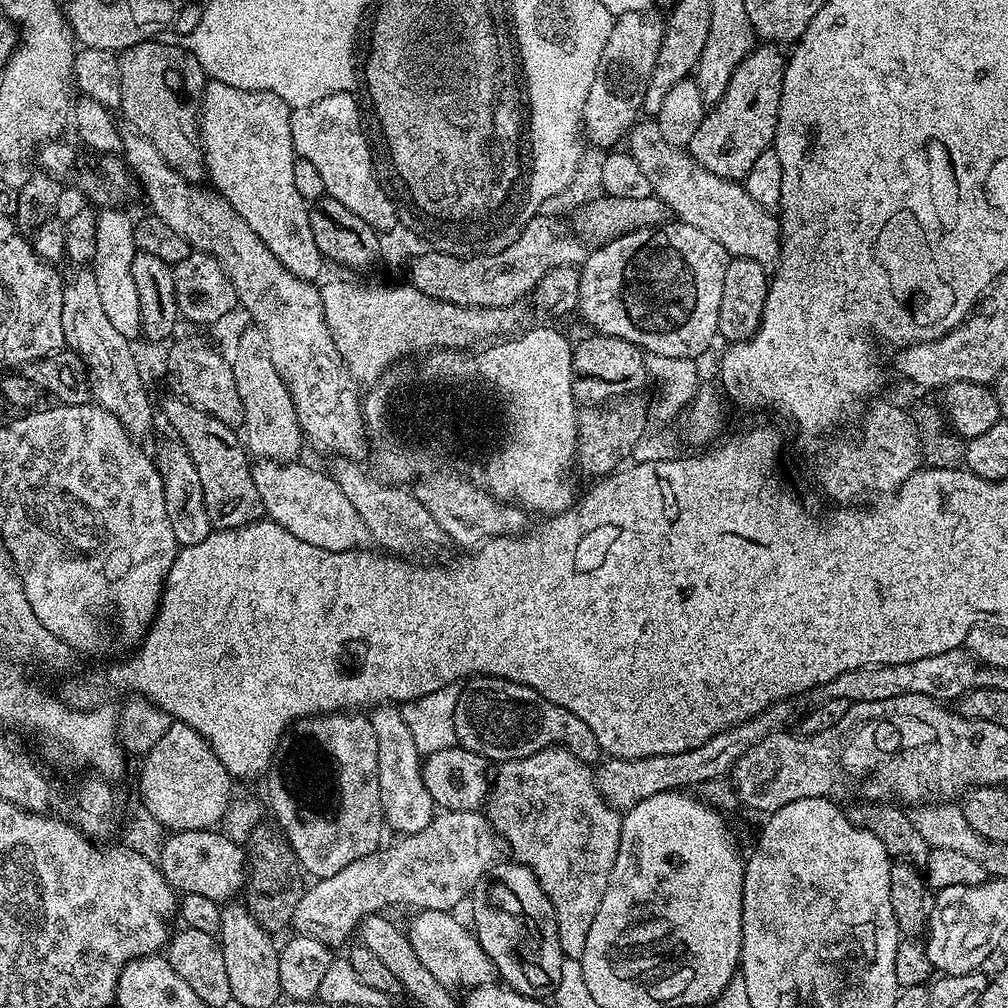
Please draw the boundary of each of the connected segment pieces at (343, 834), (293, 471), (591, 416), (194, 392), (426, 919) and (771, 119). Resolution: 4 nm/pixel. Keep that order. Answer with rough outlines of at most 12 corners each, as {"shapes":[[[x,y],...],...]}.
{"shapes":[[[301,716],[266,773],[309,877],[381,847],[378,738]],[[260,460],[267,519],[345,552],[368,527],[327,471]],[[640,394],[579,413],[575,459],[612,475],[650,428]],[[178,340],[168,368],[179,395],[233,426],[244,411],[229,357]],[[420,910],[406,928],[418,962],[449,990],[497,979],[475,931]],[[767,42],[734,70],[686,149],[743,182],[776,139],[786,56]]]}

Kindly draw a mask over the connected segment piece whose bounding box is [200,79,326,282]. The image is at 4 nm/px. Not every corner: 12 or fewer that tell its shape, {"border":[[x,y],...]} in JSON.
{"border":[[209,79],[211,187],[270,254],[316,282],[326,261],[294,187],[278,94]]}

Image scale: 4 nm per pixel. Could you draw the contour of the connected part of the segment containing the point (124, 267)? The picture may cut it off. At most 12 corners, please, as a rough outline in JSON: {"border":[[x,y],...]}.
{"border":[[96,217],[90,267],[102,307],[129,342],[141,335],[134,220]]}

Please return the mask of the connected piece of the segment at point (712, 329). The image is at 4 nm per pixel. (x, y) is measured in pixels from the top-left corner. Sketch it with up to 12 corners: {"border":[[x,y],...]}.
{"border":[[669,222],[593,247],[578,316],[648,354],[718,336],[726,253]]}

